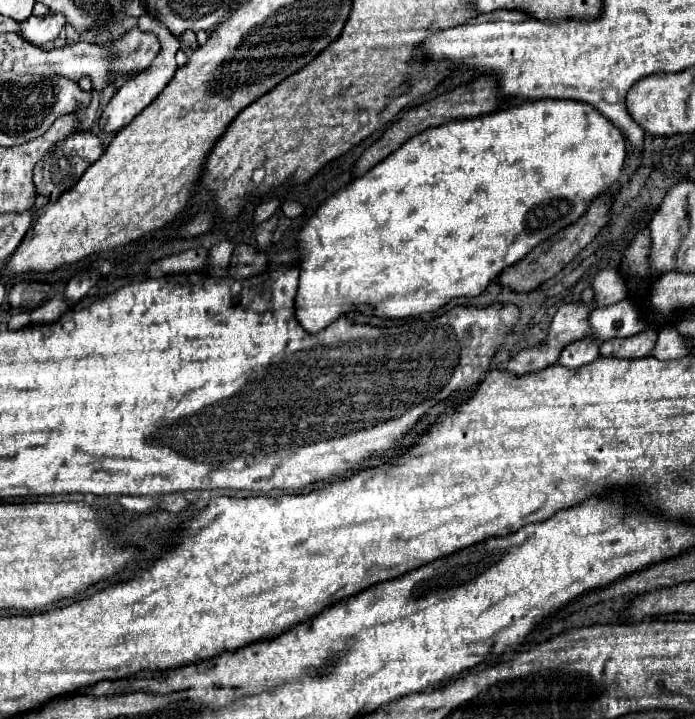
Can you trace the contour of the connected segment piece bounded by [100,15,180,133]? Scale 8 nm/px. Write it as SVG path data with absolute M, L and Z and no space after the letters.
M148 15L138 17L138 25L140 25L142 31L154 33L154 35L160 39L160 43L162 43L162 49L160 49L158 57L152 61L152 65L150 65L146 71L142 71L140 75L128 79L128 81L112 95L110 103L106 105L106 109L104 109L102 117L100 117L100 129L106 131L106 133L116 133L116 131L120 131L122 127L126 127L140 111L144 111L144 109L160 95L160 91L168 85L168 81L174 77L174 73L176 73L176 69L178 69L174 55L176 55L180 43L176 41L176 37L174 37L172 33L168 33L164 25L158 25L158 21L150 19Z

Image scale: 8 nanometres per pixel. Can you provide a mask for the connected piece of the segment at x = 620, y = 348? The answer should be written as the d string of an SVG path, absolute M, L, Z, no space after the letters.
M646 329L638 335L626 337L626 339L610 339L602 345L600 355L602 357L620 357L620 359L636 359L636 357L648 357L656 345L658 333L652 329Z

